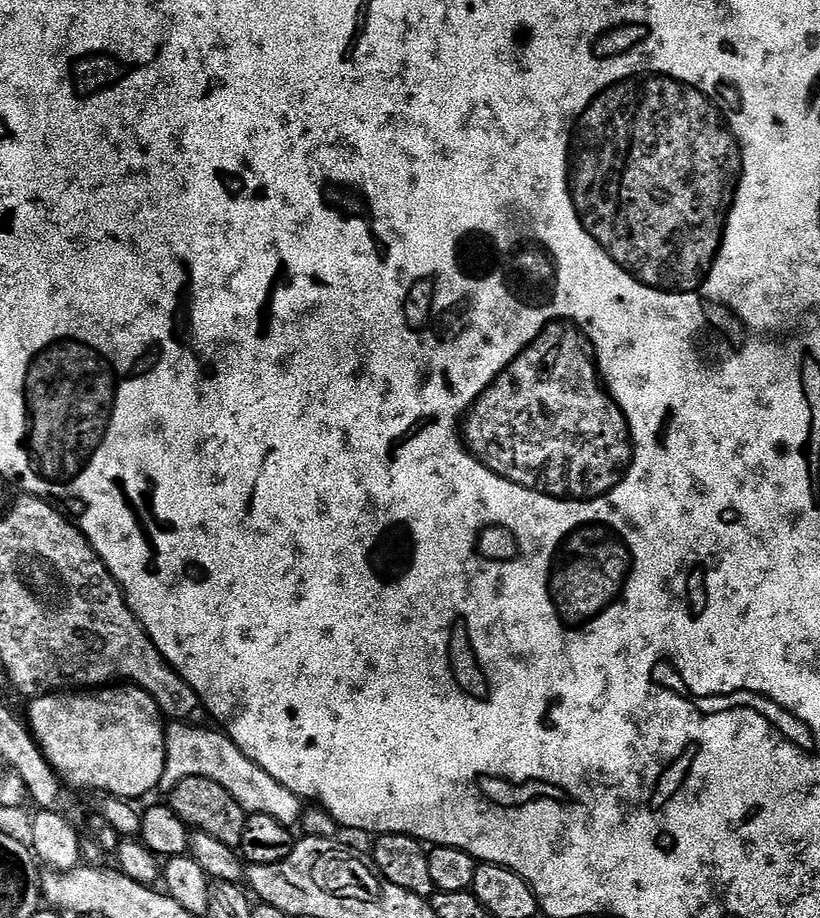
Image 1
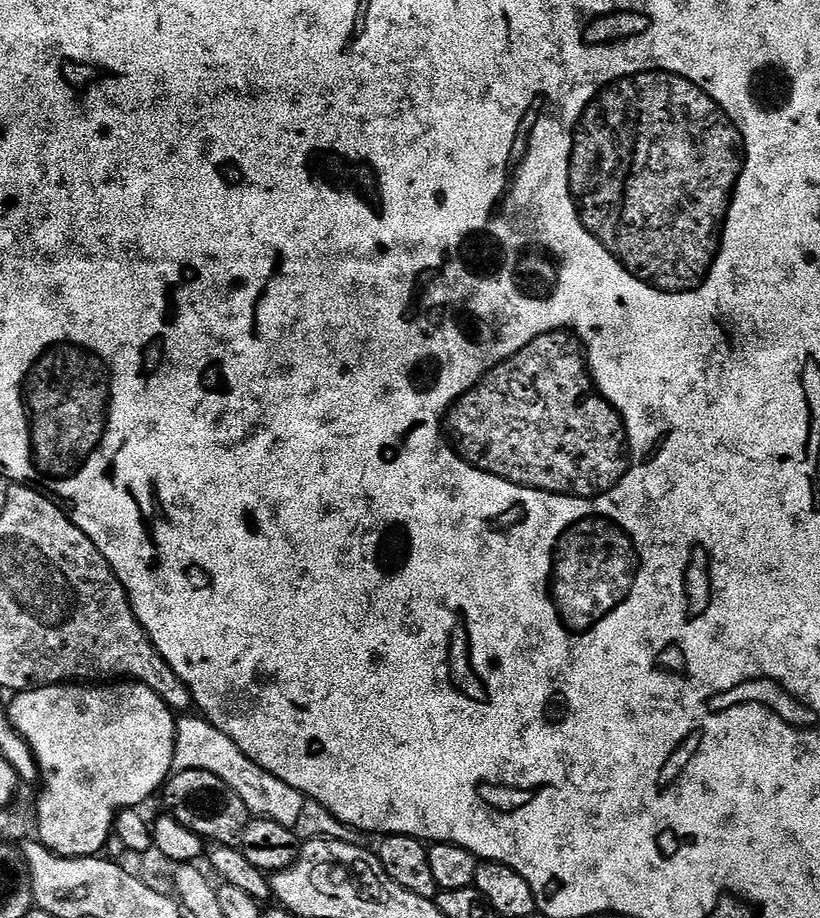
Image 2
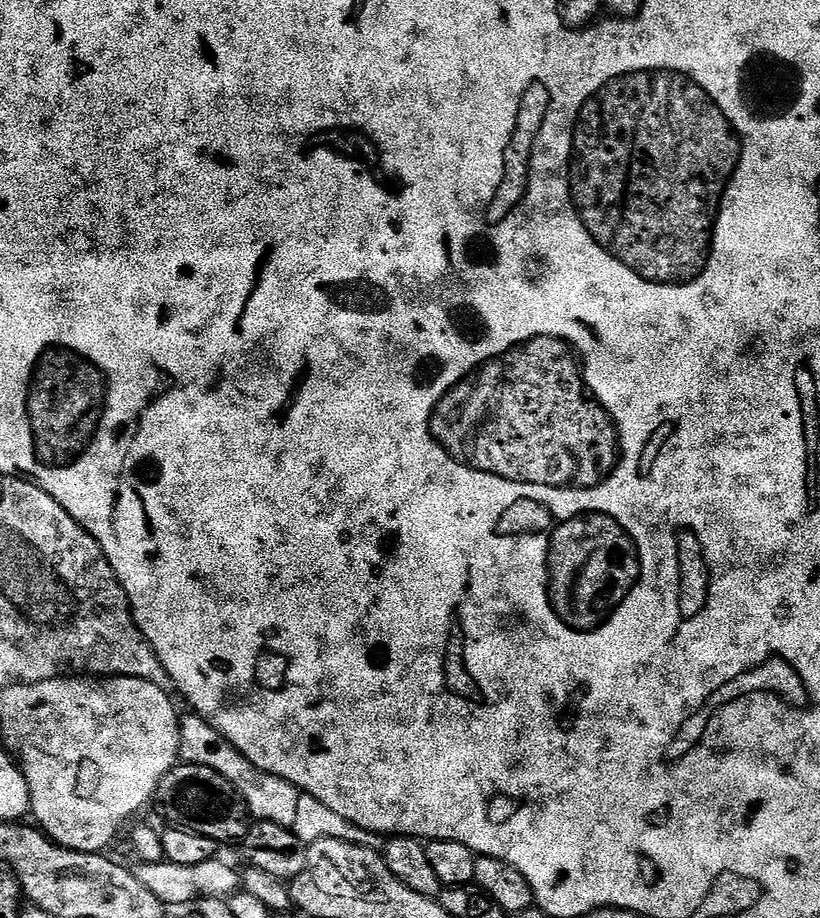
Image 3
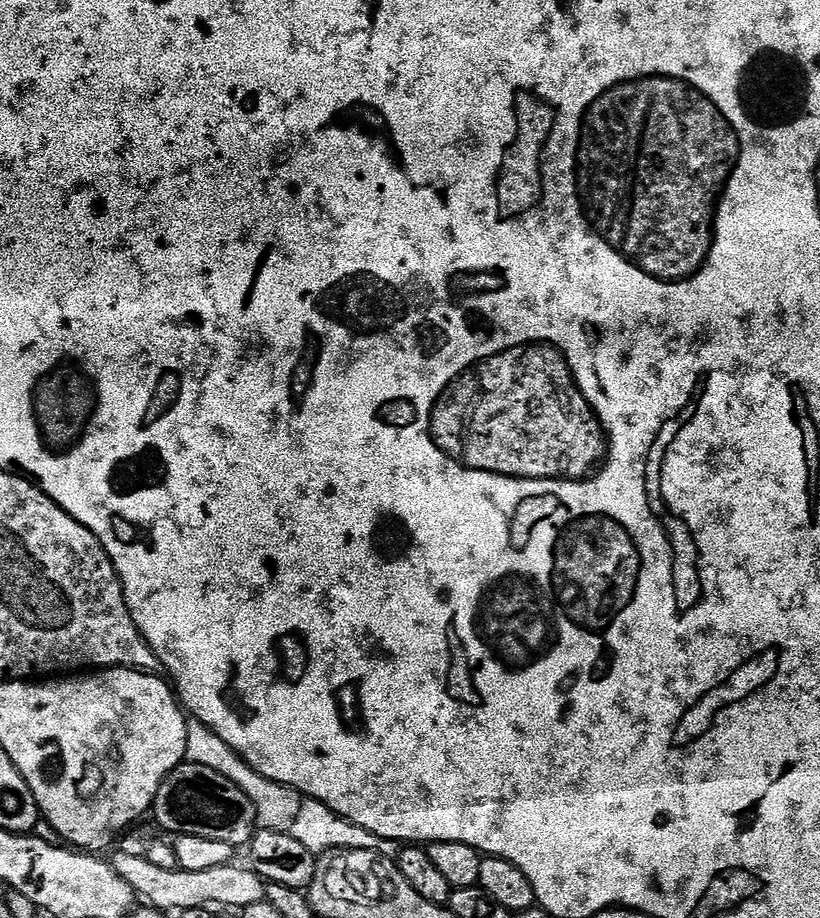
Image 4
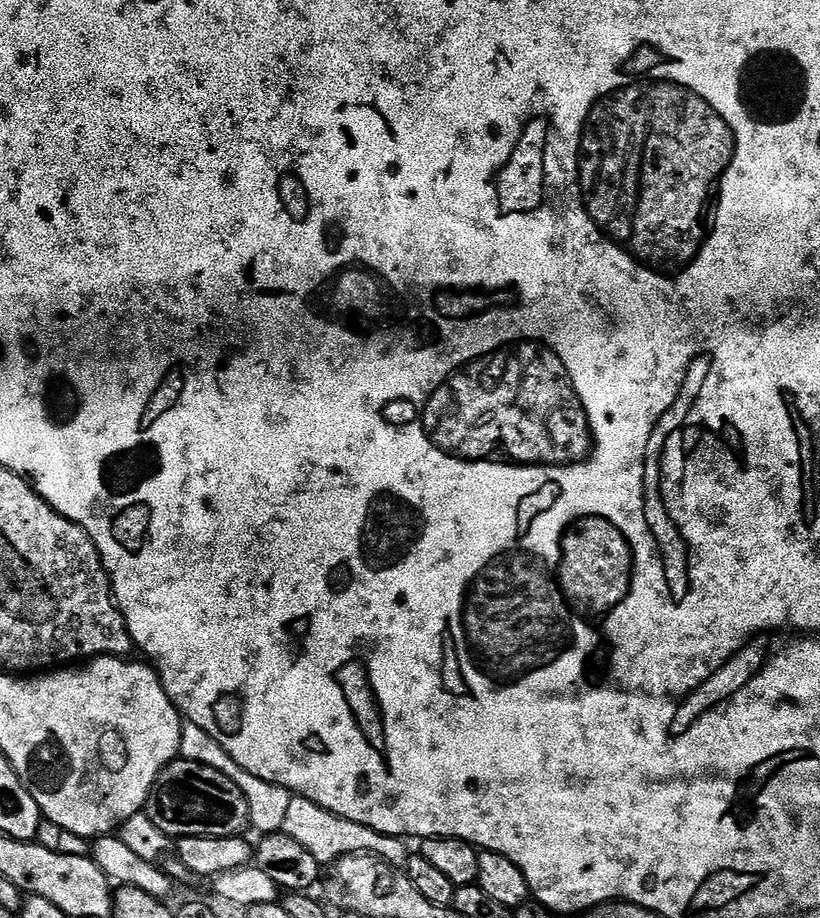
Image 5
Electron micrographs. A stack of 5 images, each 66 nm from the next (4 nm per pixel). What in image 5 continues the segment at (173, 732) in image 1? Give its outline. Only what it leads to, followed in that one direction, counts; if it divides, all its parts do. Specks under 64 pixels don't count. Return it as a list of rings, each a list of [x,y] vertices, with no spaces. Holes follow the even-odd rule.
[[[187,722],[181,723],[180,756],[190,762],[198,762],[202,766],[210,766],[210,770],[218,770],[218,774],[226,774],[226,778],[234,782],[234,786],[238,786],[238,790],[242,790],[246,798],[250,810],[250,824],[253,829],[257,828],[257,833],[284,831],[286,813],[293,793],[287,792],[274,782],[262,782],[262,778],[254,778],[254,774],[246,774],[246,770],[242,770],[242,766],[238,766],[238,762],[234,762],[234,758],[230,758],[230,754],[226,754],[226,750],[222,750],[222,746],[218,746],[218,742],[214,742],[214,738],[210,738],[210,734],[202,730],[202,726],[194,726]]]

